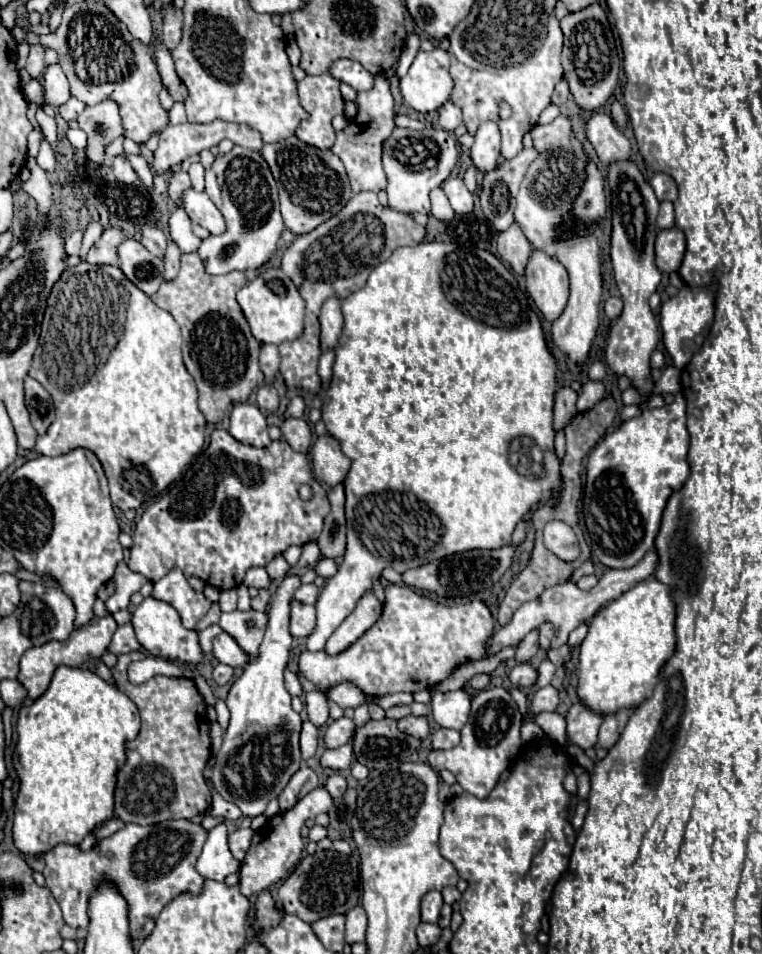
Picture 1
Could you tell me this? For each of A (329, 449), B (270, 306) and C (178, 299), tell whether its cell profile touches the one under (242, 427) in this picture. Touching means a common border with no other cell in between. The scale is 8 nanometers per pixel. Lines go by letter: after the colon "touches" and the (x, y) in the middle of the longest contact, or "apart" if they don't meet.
A: apart
B: apart
C: touches (234, 404)

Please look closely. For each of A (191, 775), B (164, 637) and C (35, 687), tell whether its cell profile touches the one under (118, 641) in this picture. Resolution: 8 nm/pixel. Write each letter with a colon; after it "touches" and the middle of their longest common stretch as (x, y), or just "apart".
A: touches (129, 652)
B: touches (135, 636)
C: touches (111, 637)

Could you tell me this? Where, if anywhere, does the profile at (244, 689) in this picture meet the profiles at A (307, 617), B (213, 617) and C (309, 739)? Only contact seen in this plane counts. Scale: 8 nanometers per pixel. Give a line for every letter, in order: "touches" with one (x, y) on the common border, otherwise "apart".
A: touches (289, 621)
B: apart
C: touches (298, 742)

